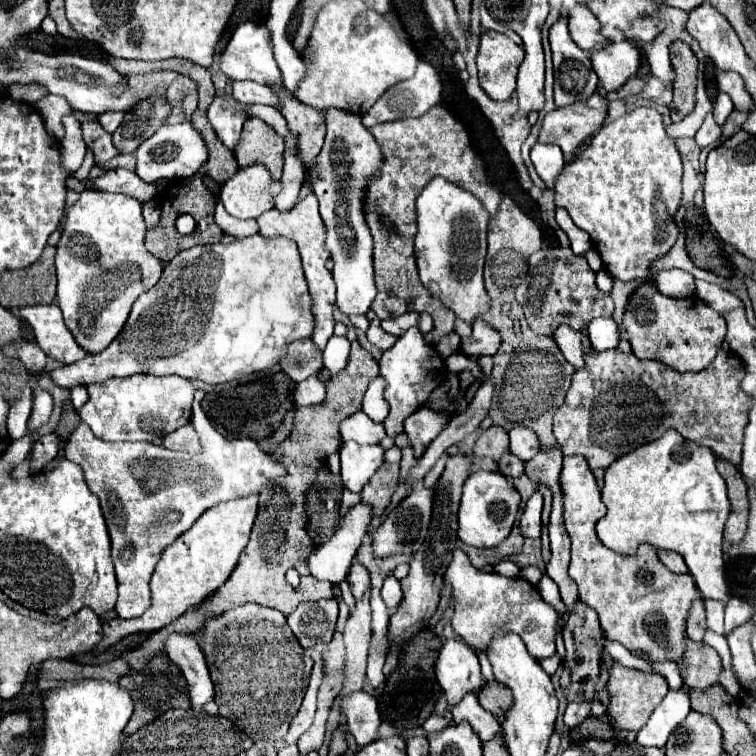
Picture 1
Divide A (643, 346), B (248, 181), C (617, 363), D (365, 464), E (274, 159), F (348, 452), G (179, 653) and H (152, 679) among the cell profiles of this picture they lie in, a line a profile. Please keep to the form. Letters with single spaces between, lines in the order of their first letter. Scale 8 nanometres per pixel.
A
B
C
D F
E
G
H

